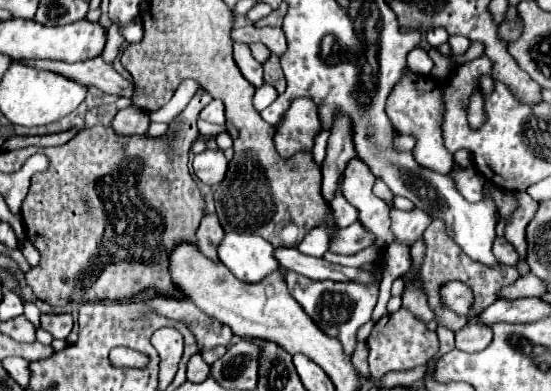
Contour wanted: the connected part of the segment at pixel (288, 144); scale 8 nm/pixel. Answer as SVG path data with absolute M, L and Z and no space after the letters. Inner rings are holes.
M295 98L275 128L275 148L281 158L293 158L297 152L309 152L315 136L321 132L317 104L311 98Z

